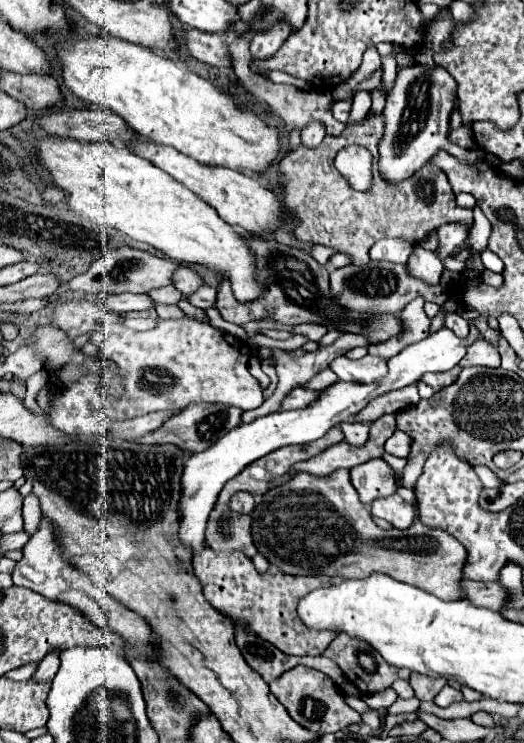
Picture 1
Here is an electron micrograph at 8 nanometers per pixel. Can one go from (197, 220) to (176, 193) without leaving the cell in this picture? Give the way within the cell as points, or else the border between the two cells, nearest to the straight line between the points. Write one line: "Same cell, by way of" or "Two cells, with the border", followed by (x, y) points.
Same cell, by way of (189, 203)

